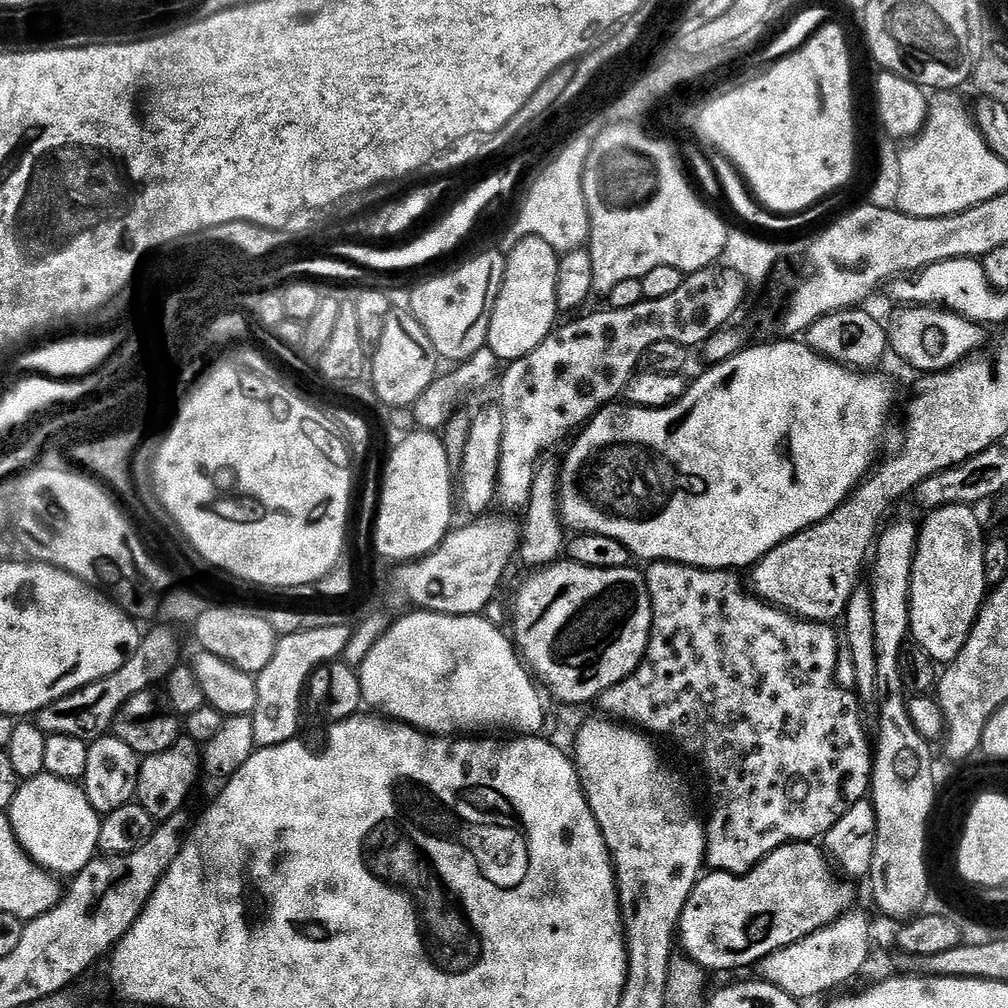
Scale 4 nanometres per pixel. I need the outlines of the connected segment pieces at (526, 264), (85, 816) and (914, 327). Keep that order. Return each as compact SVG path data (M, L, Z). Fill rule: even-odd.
M537 236L522 238L507 249L504 262L504 281L490 318L486 347L494 352L500 362L511 362L530 354L557 327L558 266L560 256Z
M47 774L25 780L17 787L6 815L29 856L57 877L75 876L98 855L102 816L90 806L79 783Z
M900 306L895 309L889 320L886 320L886 331L888 334L888 346L894 353L897 352L912 368L917 368L917 373L931 374L933 372L944 372L947 368L955 368L963 364L984 344L985 325L976 324L973 320L962 318L956 312L950 312L946 308L935 306Z

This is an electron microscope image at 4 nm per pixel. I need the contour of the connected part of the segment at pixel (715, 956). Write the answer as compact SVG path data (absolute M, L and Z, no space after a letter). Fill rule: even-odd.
M812 842L784 844L743 876L715 870L701 875L680 915L679 943L684 943L688 959L712 974L759 965L770 954L828 927L849 911L852 888L847 883L851 884L834 871L823 847Z

